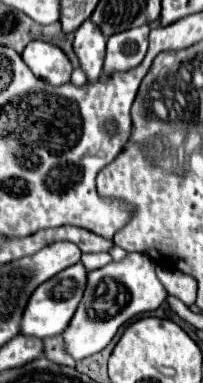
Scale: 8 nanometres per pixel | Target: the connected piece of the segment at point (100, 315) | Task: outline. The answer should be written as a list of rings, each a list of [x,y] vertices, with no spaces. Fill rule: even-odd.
[[[130,253],[128,259],[120,263],[112,261],[110,265],[88,273],[88,287],[84,291],[84,299],[80,301],[72,323],[68,325],[68,331],[64,331],[62,335],[66,341],[66,351],[76,361],[102,351],[124,323],[128,323],[136,315],[156,311],[166,301],[168,291],[156,277],[154,267],[156,265],[148,255]]]

